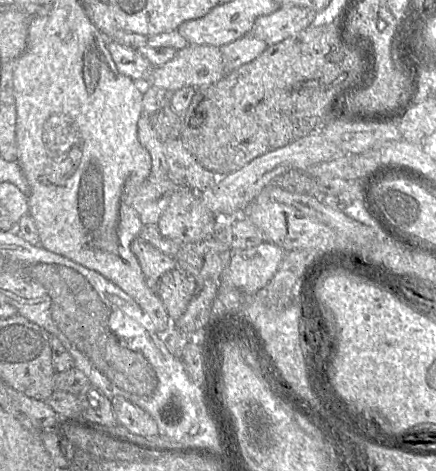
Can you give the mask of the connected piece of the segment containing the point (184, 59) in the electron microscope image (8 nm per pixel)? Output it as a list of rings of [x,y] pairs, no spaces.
[[[189,44],[167,63],[155,66],[149,84],[175,92],[186,86],[211,85],[225,75],[220,47]]]

